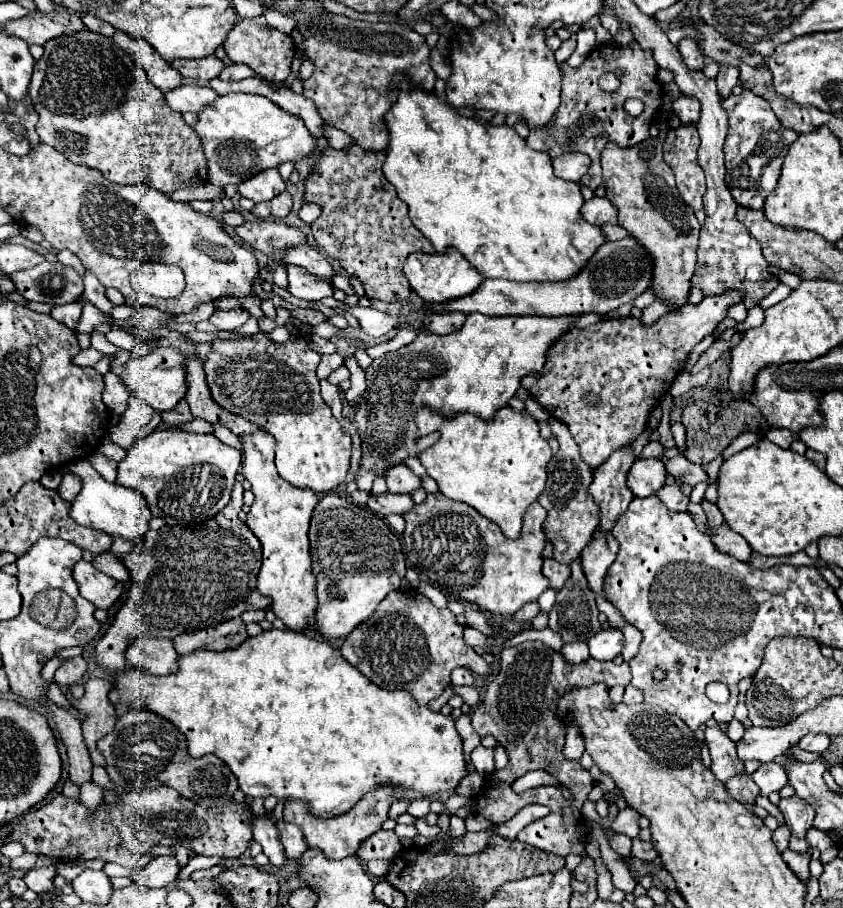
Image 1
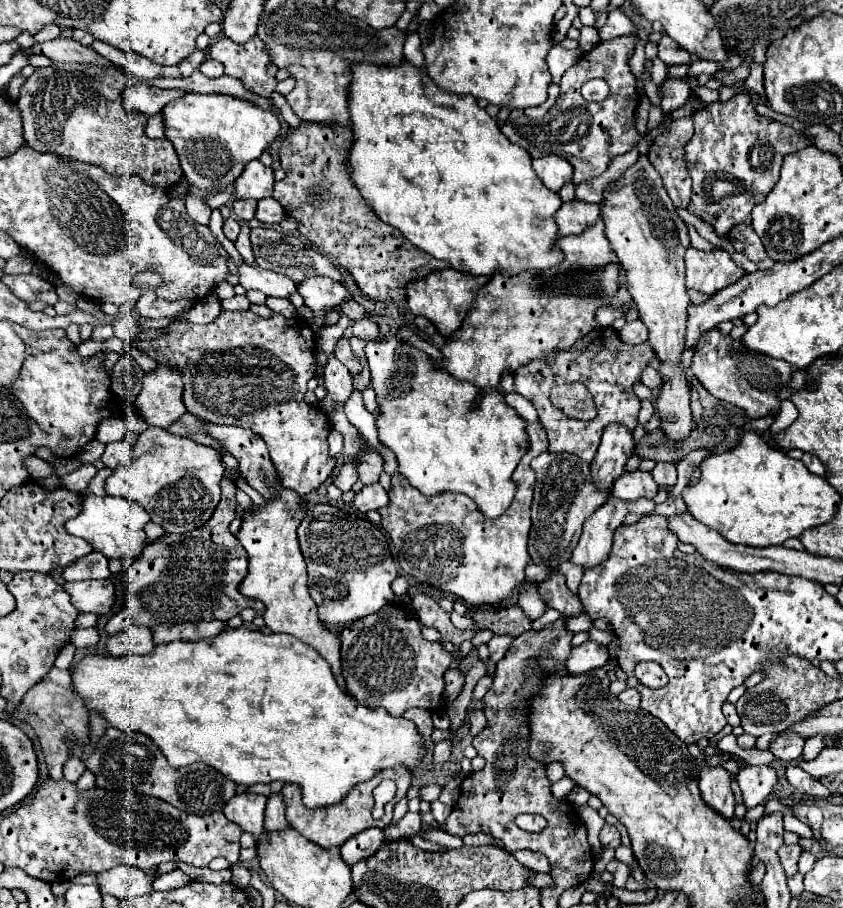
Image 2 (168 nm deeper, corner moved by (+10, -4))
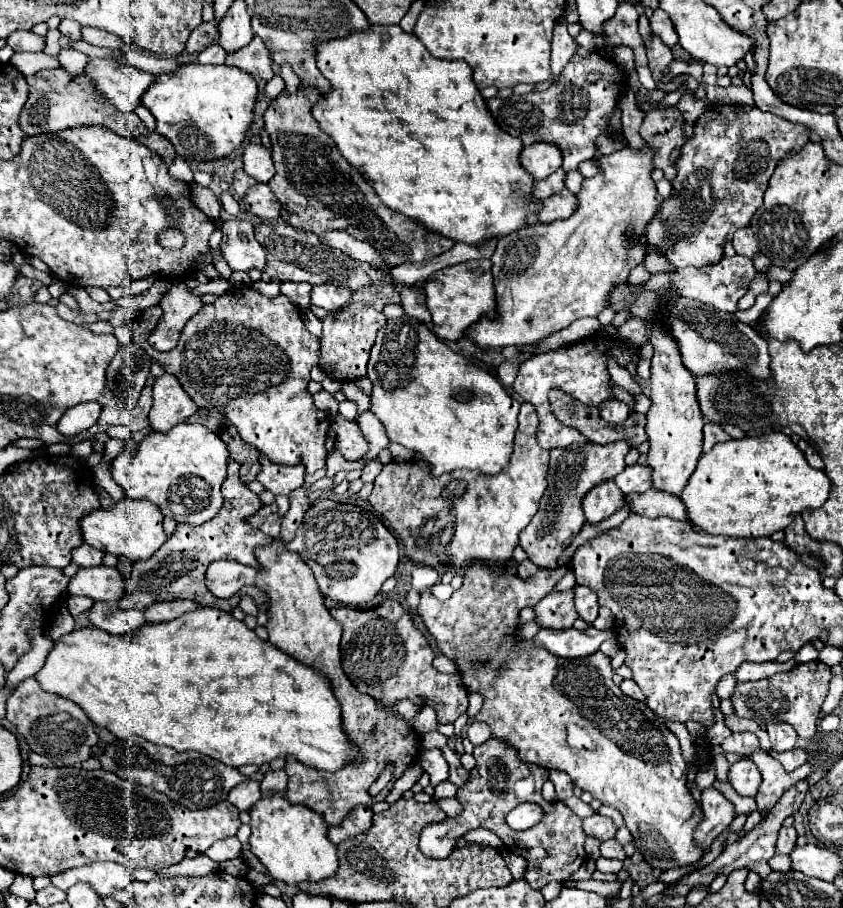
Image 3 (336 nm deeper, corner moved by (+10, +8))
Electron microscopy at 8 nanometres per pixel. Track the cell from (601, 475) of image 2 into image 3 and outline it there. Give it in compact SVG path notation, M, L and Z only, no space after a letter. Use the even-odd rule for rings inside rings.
M606 400L598 406L602 420L608 424L622 424L626 422L626 416L630 416L630 408L620 400Z

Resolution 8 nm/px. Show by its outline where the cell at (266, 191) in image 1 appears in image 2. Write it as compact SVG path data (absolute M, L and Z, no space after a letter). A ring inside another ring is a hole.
M260 160L246 164L242 176L236 180L236 196L238 198L254 198L262 200L272 196L274 188L274 174L272 168L264 166Z

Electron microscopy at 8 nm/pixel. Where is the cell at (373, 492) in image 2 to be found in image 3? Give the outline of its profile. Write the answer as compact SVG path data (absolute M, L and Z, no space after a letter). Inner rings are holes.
M378 458L370 460L370 462L364 466L364 470L362 470L362 482L364 482L364 484L372 484L372 482L376 480L376 476L378 476L380 470L382 470L380 460L378 460Z

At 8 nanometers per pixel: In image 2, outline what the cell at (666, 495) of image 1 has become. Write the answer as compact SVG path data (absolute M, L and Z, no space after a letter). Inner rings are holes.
M610 496L610 500L586 520L580 542L574 548L570 560L574 564L582 564L584 568L600 564L602 560L608 558L614 530L622 524L624 516L630 512L650 514L654 506L656 506L654 500L638 500L636 504L622 504L622 500L614 500L614 496Z

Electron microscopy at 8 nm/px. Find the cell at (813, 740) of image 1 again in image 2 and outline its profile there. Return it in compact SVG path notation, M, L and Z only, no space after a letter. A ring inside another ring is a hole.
M780 732L772 742L770 742L770 752L774 754L774 758L782 760L782 762L792 762L798 760L802 756L802 748L804 748L804 740L798 732Z

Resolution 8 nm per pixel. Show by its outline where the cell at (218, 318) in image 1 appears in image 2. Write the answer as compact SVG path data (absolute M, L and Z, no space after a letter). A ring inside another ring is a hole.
M208 296L206 300L200 300L192 310L182 314L178 320L192 322L192 324L210 324L220 314L220 300L214 296Z

